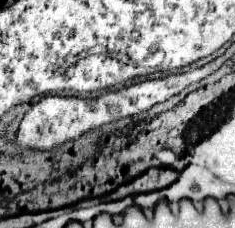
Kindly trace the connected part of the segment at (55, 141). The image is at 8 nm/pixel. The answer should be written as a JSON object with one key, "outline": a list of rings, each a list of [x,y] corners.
{"outline":[[[215,62],[205,64],[201,68],[183,72],[183,74],[169,74],[165,78],[157,78],[157,80],[143,80],[141,84],[123,88],[119,92],[107,92],[103,96],[99,96],[97,100],[83,100],[83,98],[61,98],[61,96],[47,96],[43,98],[39,104],[35,104],[25,118],[19,124],[17,130],[17,148],[19,150],[53,150],[65,142],[77,140],[79,136],[83,136],[85,132],[97,130],[101,126],[105,126],[107,122],[117,122],[121,118],[127,116],[135,116],[145,112],[147,108],[169,100],[171,96],[175,96],[177,92],[181,92],[183,88],[187,88],[193,82],[203,80],[205,76],[209,76],[211,72],[215,72],[219,66],[215,66]]]}

